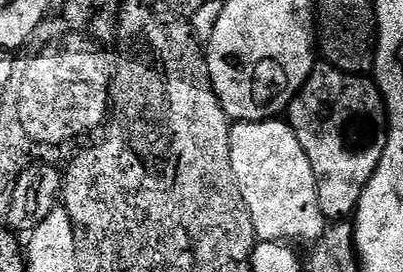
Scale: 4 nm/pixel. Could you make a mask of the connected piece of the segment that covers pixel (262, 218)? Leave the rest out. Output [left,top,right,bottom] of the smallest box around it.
[230,119,328,243]

